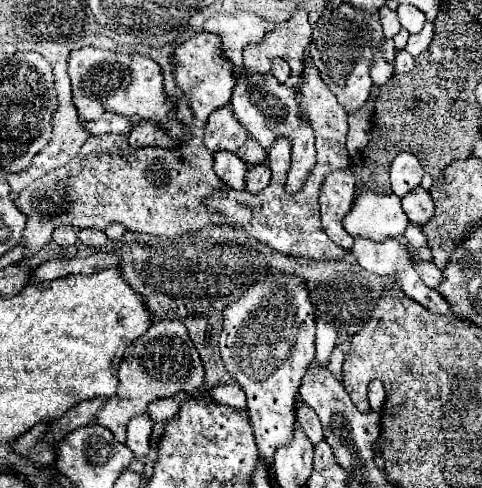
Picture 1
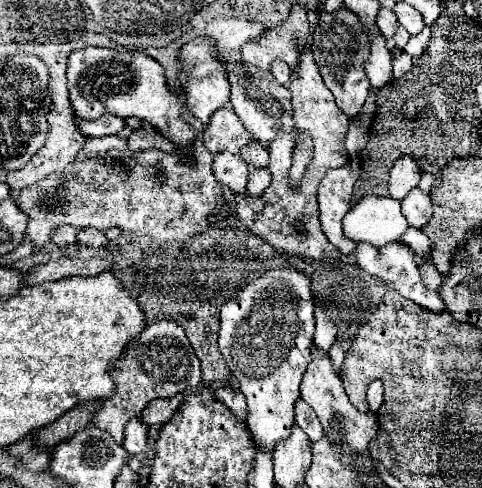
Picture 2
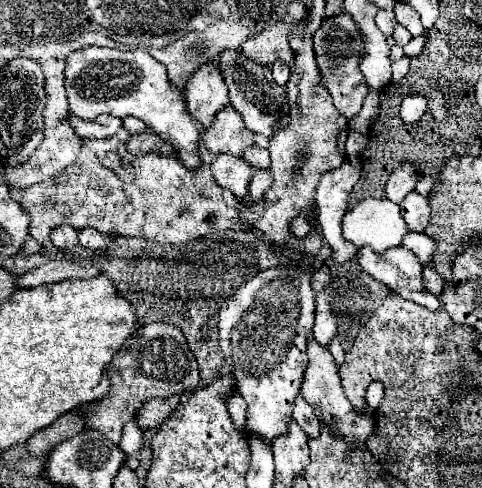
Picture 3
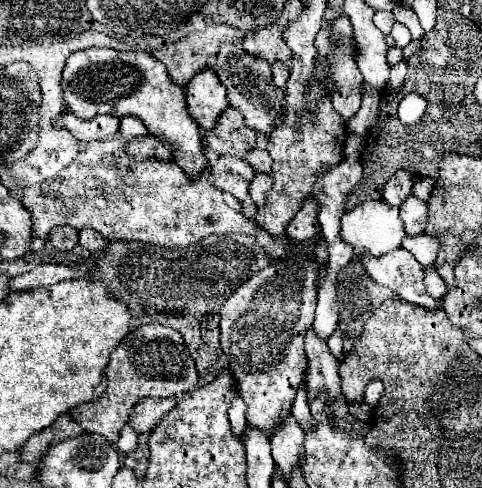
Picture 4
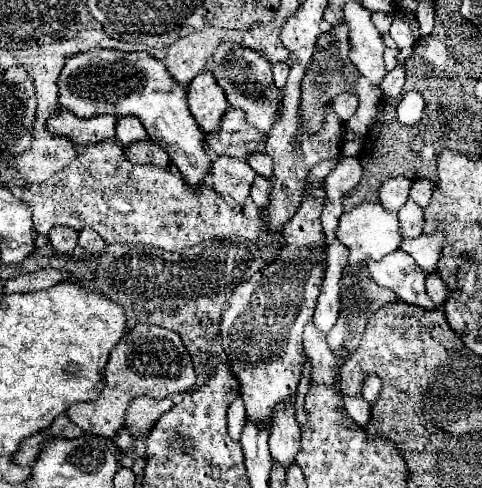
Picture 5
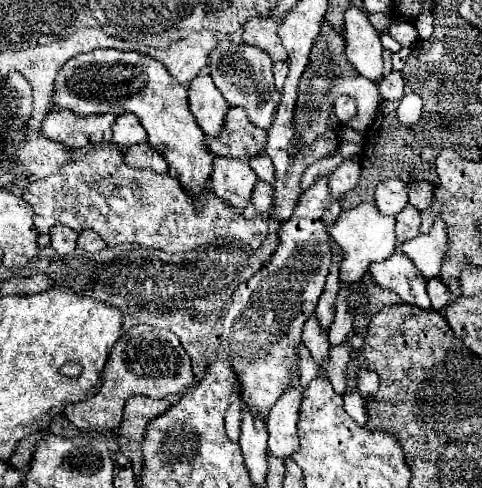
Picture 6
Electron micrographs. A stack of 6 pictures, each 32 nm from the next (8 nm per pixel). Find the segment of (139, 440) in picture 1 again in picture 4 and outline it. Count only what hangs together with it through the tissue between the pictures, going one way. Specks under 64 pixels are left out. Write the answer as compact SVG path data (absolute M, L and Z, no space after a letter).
M126 424L120 432L120 440L118 440L118 448L122 454L134 454L138 448L138 438L140 434L134 430L132 424Z

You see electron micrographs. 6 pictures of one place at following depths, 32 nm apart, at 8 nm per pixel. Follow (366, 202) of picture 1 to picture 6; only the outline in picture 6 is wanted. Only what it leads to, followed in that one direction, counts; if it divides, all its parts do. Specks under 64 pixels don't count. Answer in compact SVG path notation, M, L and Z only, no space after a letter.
M360 204L352 210L342 212L332 228L332 238L344 250L344 262L340 264L340 278L344 282L358 282L366 272L370 262L380 262L396 250L396 218L382 214L376 204Z

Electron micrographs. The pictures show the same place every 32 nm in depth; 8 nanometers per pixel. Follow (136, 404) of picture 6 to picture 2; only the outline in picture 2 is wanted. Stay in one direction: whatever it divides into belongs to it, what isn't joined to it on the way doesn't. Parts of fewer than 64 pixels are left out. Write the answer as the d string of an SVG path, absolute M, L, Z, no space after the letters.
M176 394L174 398L168 398L168 400L152 400L152 404L148 404L148 408L144 408L142 412L144 422L154 426L154 424L162 424L164 420L170 420L178 410L182 398L184 394Z

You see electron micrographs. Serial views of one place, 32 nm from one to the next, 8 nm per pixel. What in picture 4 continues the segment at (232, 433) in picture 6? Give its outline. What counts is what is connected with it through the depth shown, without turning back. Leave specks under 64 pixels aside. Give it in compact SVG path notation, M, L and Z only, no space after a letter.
M236 396L236 398L230 402L228 418L230 418L232 430L238 432L236 436L240 436L240 434L246 430L246 404L244 404L244 400L242 400L240 396Z

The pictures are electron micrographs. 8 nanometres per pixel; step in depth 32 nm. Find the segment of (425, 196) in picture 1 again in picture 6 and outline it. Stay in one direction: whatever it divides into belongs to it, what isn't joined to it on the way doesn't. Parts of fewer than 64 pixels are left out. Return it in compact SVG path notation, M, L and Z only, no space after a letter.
M410 202L398 212L396 216L398 224L396 224L396 236L398 236L398 242L402 244L404 240L410 240L410 238L416 238L420 234L420 210L416 206L412 206Z

